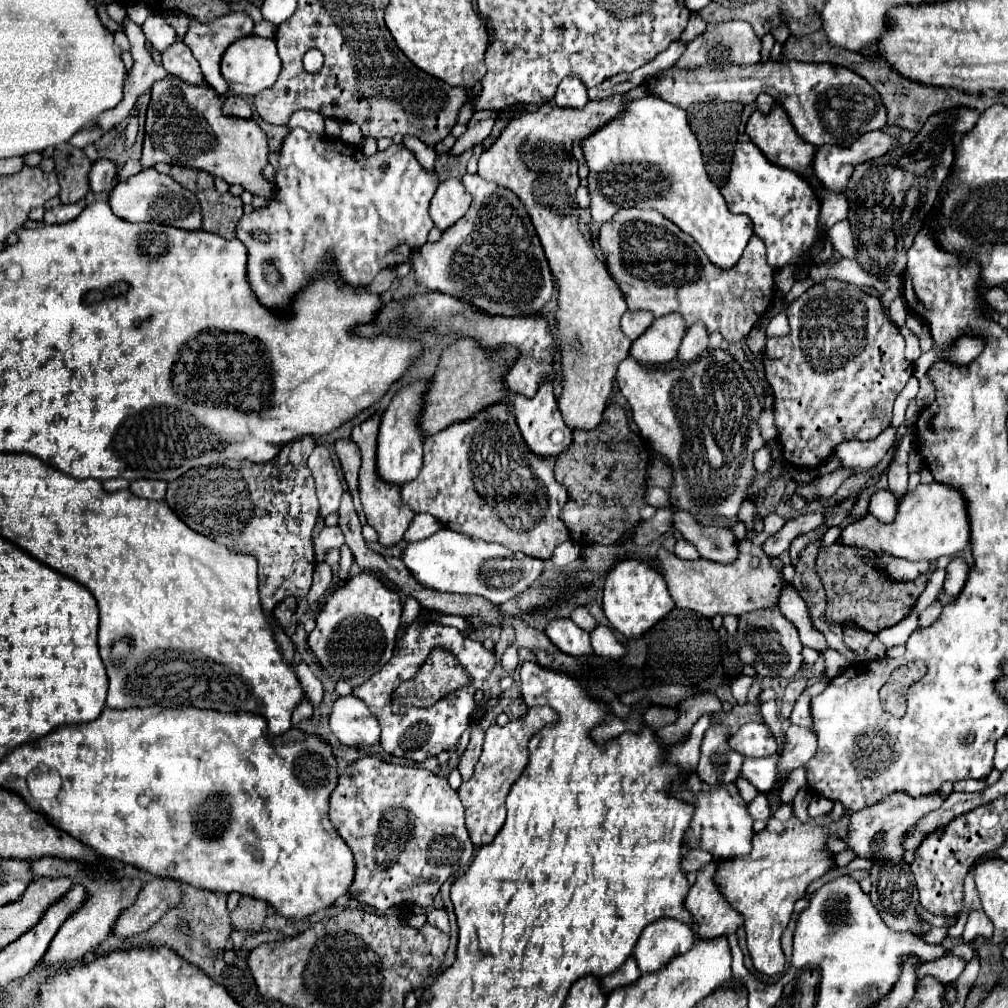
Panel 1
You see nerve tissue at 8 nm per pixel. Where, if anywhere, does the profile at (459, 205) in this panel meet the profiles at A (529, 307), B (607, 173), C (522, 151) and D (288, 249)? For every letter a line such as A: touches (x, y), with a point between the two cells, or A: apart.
A: touches (469, 206)
B: apart
C: apart
D: touches (429, 204)

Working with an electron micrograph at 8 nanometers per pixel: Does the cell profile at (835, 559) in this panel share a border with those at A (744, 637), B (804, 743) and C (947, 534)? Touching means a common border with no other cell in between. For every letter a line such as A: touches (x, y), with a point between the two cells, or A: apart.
A: apart
B: apart
C: touches (853, 545)

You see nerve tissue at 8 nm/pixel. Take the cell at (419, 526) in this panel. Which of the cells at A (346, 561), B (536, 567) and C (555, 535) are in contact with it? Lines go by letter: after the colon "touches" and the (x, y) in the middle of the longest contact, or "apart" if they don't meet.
A: apart
B: touches (425, 537)
C: touches (431, 515)

